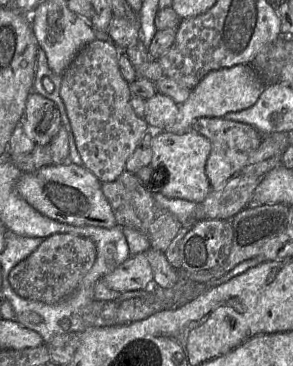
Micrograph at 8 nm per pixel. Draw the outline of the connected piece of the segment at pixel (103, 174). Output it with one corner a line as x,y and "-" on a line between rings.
95,38
82,48
71,62
63,74
60,88
60,96
66,106
66,113
83,166
102,183
115,180
125,171
128,158
143,135
150,130
145,119
138,117
130,105
130,84
120,72
118,64
120,54
121,50
113,42

